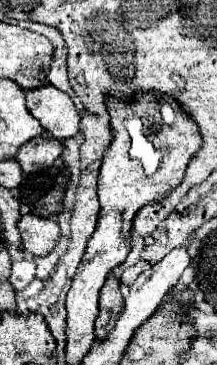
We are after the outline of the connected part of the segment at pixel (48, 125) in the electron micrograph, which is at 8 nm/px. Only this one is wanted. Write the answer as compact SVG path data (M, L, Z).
M50 84L26 90L26 108L58 140L76 136L80 130L80 114L72 98Z

